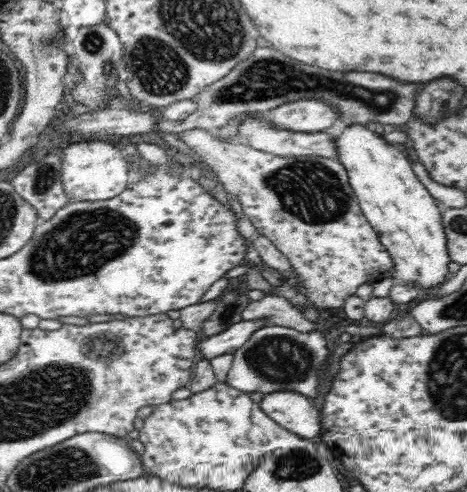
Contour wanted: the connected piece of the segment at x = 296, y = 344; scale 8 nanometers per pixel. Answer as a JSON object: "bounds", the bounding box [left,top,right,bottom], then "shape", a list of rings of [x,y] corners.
{"bounds":[226,326,330,399],"shape":[[[272,326],[258,330],[246,344],[236,350],[233,355],[230,372],[226,376],[226,383],[233,389],[242,393],[259,392],[264,395],[271,393],[282,393],[292,391],[302,394],[308,399],[315,399],[318,396],[318,386],[320,386],[320,374],[322,366],[330,354],[325,332],[299,332],[294,328],[284,326]]]}

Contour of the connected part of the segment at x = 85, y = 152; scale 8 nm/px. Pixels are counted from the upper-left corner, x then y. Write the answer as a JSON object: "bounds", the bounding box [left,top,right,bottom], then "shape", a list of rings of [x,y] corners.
{"bounds":[61,140,130,201],"shape":[[[95,140],[69,144],[63,150],[61,181],[70,201],[103,201],[126,190],[130,181],[128,161],[118,145]]]}

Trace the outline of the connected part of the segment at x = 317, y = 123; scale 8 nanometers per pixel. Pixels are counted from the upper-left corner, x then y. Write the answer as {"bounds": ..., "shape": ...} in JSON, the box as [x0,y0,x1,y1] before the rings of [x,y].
{"bounds":[267,100,339,132],"shape":[[[296,100],[268,112],[267,122],[289,132],[322,132],[336,122],[339,114],[335,110],[335,106],[323,100]]]}

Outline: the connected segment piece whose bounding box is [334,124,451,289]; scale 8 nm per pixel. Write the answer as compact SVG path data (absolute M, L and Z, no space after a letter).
M359 124L345 126L343 132L334 138L334 141L338 147L337 160L348 171L348 182L359 200L362 212L376 231L380 242L394 263L394 272L392 272L394 281L411 285L416 289L431 289L446 283L450 279L448 265L451 263L451 259L448 249L446 249L446 233L444 233L441 215L442 207L416 176L408 158L398 148L388 144L382 135Z

